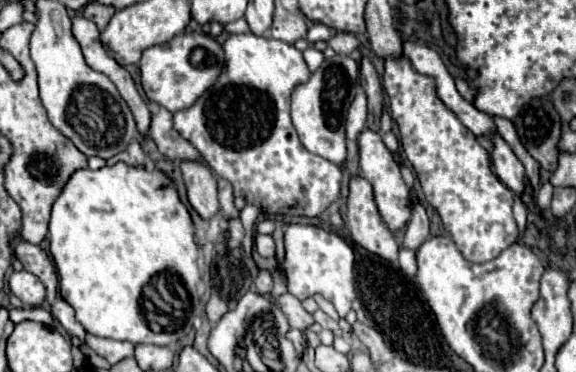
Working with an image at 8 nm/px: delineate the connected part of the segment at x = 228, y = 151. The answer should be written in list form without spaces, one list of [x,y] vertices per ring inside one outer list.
[[[254,33],[230,35],[222,47],[224,71],[192,107],[174,113],[176,131],[200,151],[204,161],[208,161],[218,177],[232,183],[234,195],[242,195],[248,203],[256,205],[264,213],[318,217],[330,207],[330,203],[340,197],[342,171],[336,163],[320,155],[312,155],[300,143],[296,129],[292,127],[290,89],[310,77],[310,71],[302,59],[302,51],[298,51],[290,43],[270,37],[258,37]]]

